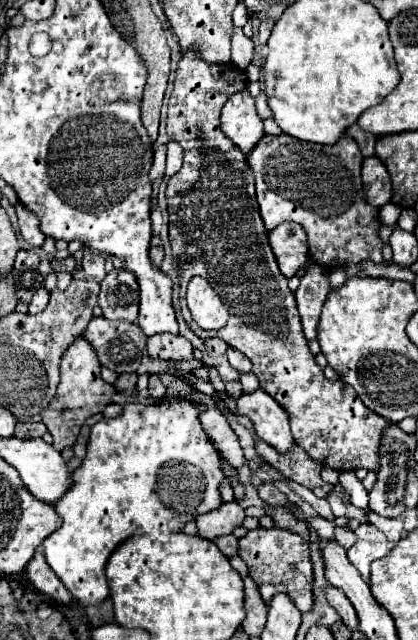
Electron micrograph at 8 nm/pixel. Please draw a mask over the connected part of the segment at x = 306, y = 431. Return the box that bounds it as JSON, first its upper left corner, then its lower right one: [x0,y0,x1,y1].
[167,47,393,471]

